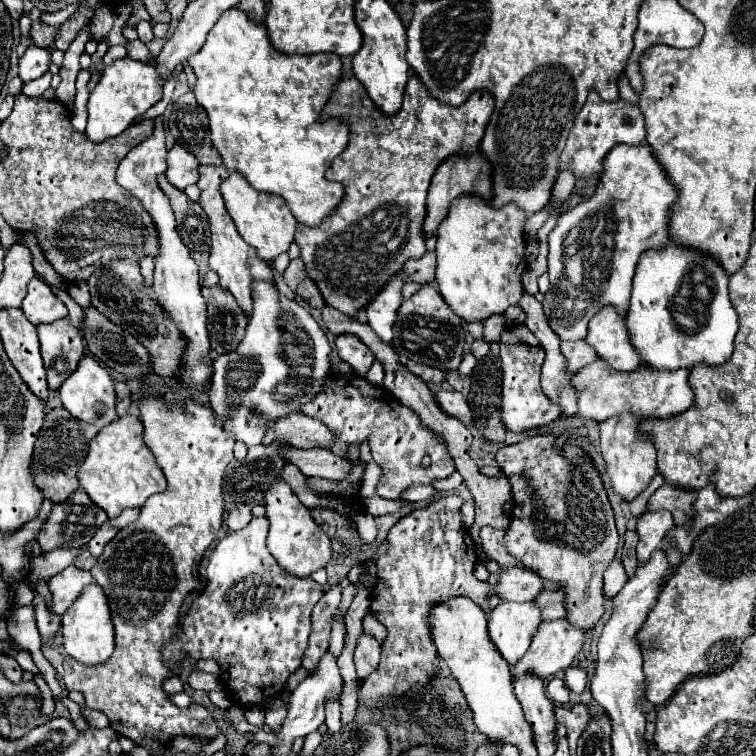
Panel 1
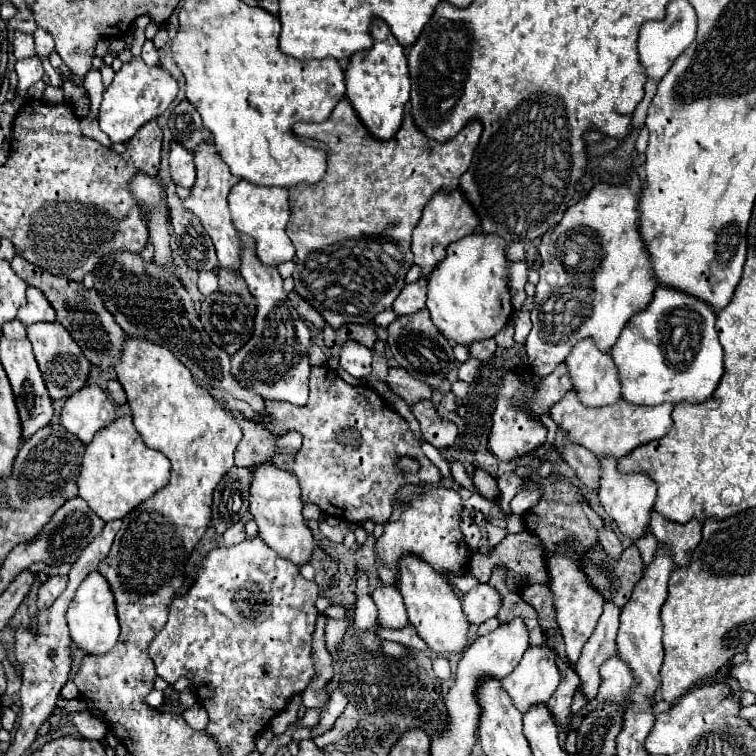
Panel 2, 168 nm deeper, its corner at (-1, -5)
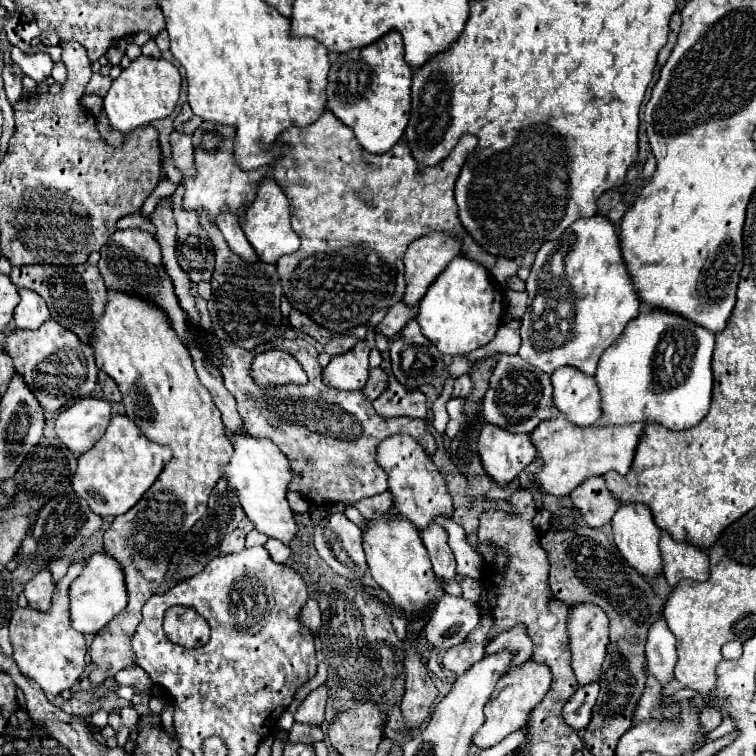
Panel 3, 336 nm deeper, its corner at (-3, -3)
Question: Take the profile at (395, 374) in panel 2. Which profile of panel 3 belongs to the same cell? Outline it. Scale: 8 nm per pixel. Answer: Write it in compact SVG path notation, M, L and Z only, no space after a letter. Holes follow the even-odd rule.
M380 367L370 369L368 383L366 383L366 387L362 389L364 397L366 397L366 399L370 399L370 401L374 401L374 399L376 399L376 397L386 389L386 381L388 381L388 375L386 375Z

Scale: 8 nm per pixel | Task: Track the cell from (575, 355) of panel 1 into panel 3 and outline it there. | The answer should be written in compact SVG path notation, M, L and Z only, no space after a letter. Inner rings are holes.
M500 355L498 369L490 377L490 389L484 395L484 421L506 429L510 433L532 433L542 421L556 419L556 407L552 407L550 375L542 373L520 355Z

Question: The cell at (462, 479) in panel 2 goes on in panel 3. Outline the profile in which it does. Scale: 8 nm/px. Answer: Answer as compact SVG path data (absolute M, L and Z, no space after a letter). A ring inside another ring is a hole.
M384 357L380 363L382 371L388 373L388 389L374 401L374 409L380 417L426 417L426 397L418 389L404 389L392 373L390 361Z

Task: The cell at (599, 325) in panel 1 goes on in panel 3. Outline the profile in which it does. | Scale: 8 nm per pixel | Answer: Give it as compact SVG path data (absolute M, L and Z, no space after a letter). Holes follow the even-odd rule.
M558 369L552 373L554 405L572 425L592 425L600 417L600 393L596 393L594 377L584 377L576 369Z

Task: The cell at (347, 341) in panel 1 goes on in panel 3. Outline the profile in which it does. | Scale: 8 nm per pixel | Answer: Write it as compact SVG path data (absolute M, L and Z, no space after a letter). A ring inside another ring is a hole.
M358 341L354 349L332 357L324 367L324 383L336 389L362 389L368 379L368 353L368 343Z

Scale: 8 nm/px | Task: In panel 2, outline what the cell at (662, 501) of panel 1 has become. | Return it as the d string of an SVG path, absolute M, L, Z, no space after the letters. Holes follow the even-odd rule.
M652 511L650 531L656 535L658 541L670 543L674 551L674 561L678 565L684 565L690 561L694 547L700 543L702 523L698 519L690 519L688 523L676 523L676 521L662 517L658 511Z

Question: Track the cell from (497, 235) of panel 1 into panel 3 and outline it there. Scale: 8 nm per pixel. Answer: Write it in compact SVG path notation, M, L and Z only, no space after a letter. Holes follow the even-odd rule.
M454 257L454 261L436 277L436 281L428 287L426 295L418 303L416 321L424 333L424 337L436 345L442 355L458 357L468 355L470 351L488 345L502 317L502 301L504 295L496 289L488 271L466 257Z

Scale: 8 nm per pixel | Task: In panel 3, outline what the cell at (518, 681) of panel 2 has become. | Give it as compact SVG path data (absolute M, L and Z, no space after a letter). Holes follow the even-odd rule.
M526 661L524 665L516 667L512 673L506 673L496 683L496 689L490 695L490 701L484 709L484 725L476 731L472 737L472 743L478 749L488 749L500 743L508 733L514 733L516 729L524 727L528 723L528 713L532 707L538 705L538 701L544 697L550 685L550 673L546 665L534 665L534 661Z

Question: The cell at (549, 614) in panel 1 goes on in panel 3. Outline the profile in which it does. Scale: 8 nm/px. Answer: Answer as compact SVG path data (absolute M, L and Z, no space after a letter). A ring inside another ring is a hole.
M516 625L516 629L504 631L500 633L488 647L486 647L486 655L494 655L500 651L510 651L512 661L510 661L510 669L526 663L532 655L532 641L530 637L524 633L524 625Z

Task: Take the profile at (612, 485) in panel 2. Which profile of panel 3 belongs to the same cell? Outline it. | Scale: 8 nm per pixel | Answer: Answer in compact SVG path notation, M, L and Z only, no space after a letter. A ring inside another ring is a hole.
M622 505L612 517L612 531L614 531L614 543L630 567L634 567L646 579L662 575L662 557L658 549L660 529L652 521L652 513L648 513L644 505Z

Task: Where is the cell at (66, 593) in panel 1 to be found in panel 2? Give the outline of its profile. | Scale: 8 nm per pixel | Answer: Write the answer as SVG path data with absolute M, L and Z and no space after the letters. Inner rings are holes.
M56 575L56 577L48 577L46 583L40 585L38 589L38 609L48 609L66 589L66 575Z

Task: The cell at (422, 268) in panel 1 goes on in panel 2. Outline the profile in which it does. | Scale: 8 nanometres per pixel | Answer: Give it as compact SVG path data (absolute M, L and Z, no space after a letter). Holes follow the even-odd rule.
M420 277L418 281L414 281L414 283L408 283L404 289L402 289L402 293L400 293L400 297L394 301L394 311L398 313L398 315L408 315L408 313L414 313L414 311L418 311L418 309L422 309L424 305L426 305L426 287L428 287L428 279L424 277Z

